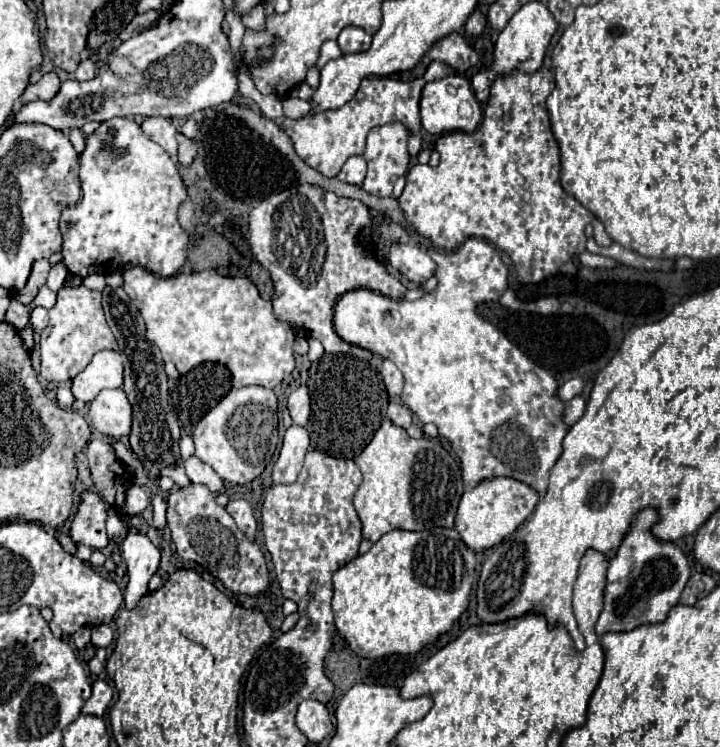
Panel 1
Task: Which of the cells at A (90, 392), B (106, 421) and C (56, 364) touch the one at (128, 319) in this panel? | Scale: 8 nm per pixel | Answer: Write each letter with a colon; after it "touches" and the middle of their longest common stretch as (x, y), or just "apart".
A: touches (123, 367)
B: touches (131, 409)
C: touches (105, 316)

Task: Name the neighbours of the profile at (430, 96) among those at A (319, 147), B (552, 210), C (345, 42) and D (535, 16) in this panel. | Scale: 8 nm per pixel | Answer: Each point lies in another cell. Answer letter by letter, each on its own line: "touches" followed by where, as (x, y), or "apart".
A: touches (420, 95)
B: touches (461, 130)
C: apart
D: touches (475, 95)

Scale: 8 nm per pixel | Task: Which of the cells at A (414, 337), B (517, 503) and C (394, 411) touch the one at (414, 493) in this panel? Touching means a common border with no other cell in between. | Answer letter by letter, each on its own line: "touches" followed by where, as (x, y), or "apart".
A: touches (461, 470)
B: touches (457, 508)
C: touches (394, 425)

